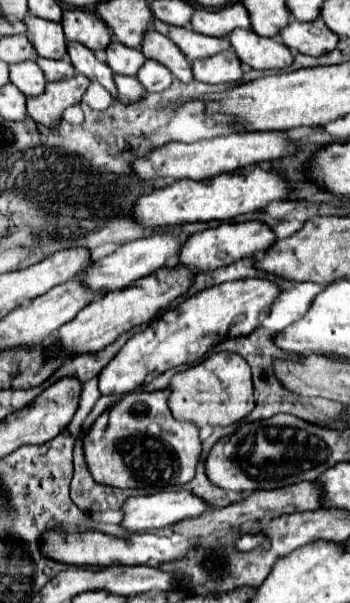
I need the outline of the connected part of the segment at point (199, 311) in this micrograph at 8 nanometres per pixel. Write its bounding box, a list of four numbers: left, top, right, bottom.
[99,279,279,395]

